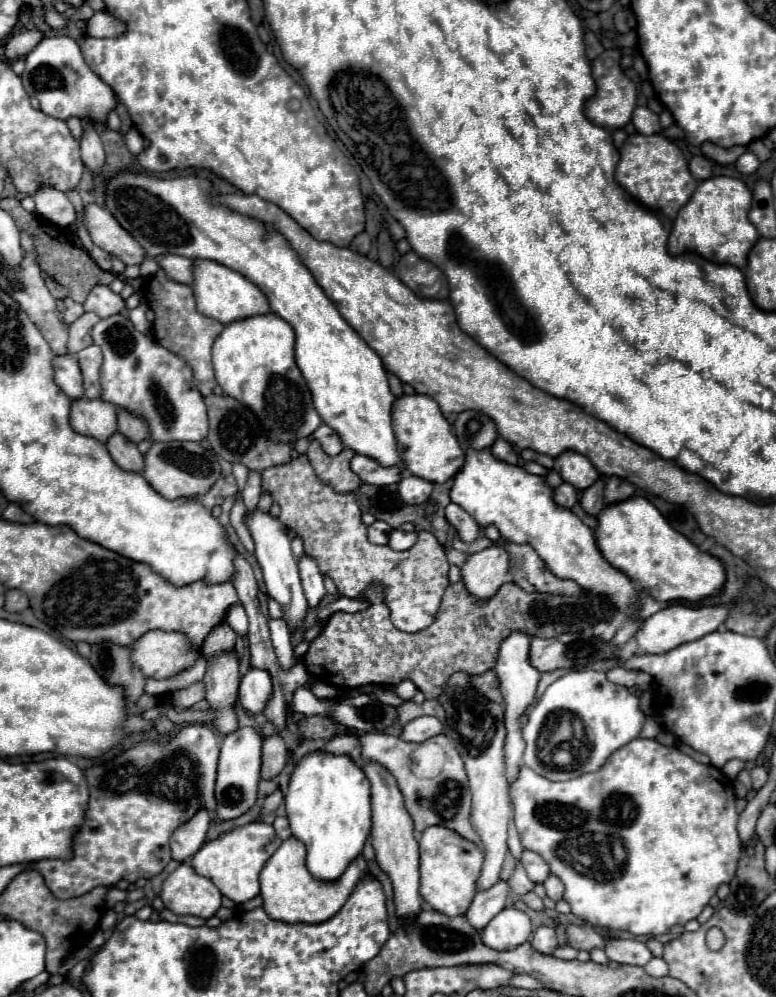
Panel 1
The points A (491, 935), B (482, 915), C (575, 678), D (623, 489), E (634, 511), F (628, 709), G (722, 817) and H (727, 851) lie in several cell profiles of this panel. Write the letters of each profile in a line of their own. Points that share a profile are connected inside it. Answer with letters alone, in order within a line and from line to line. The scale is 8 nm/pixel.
A
B
C F
D
E
G H

